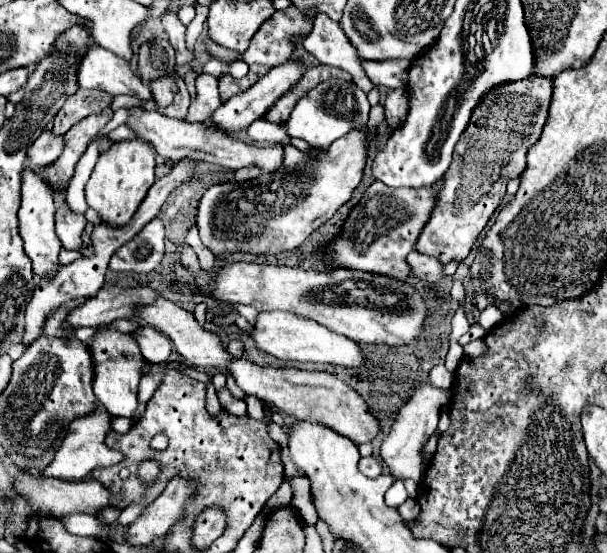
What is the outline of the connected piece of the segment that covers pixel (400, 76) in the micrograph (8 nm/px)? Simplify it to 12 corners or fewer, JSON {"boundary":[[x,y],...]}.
{"boundary":[[363,61],[373,85],[405,89],[409,61]]}

